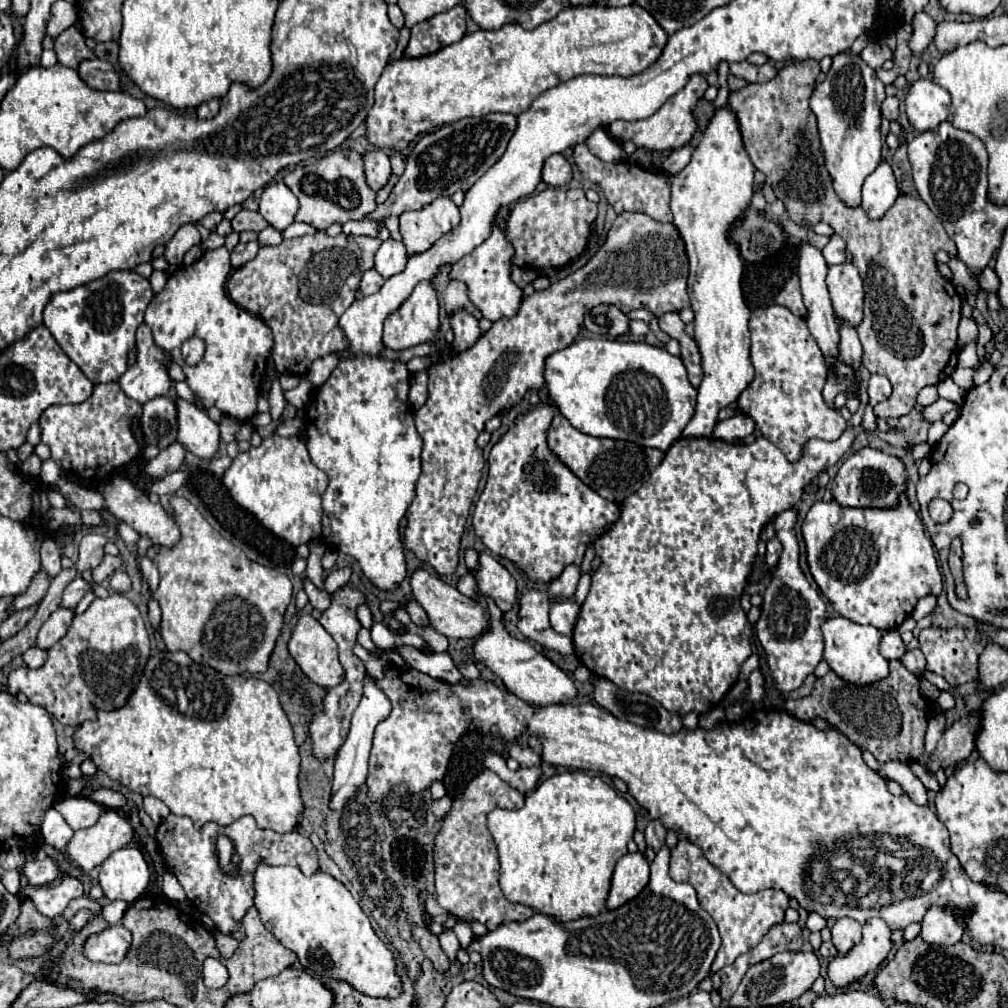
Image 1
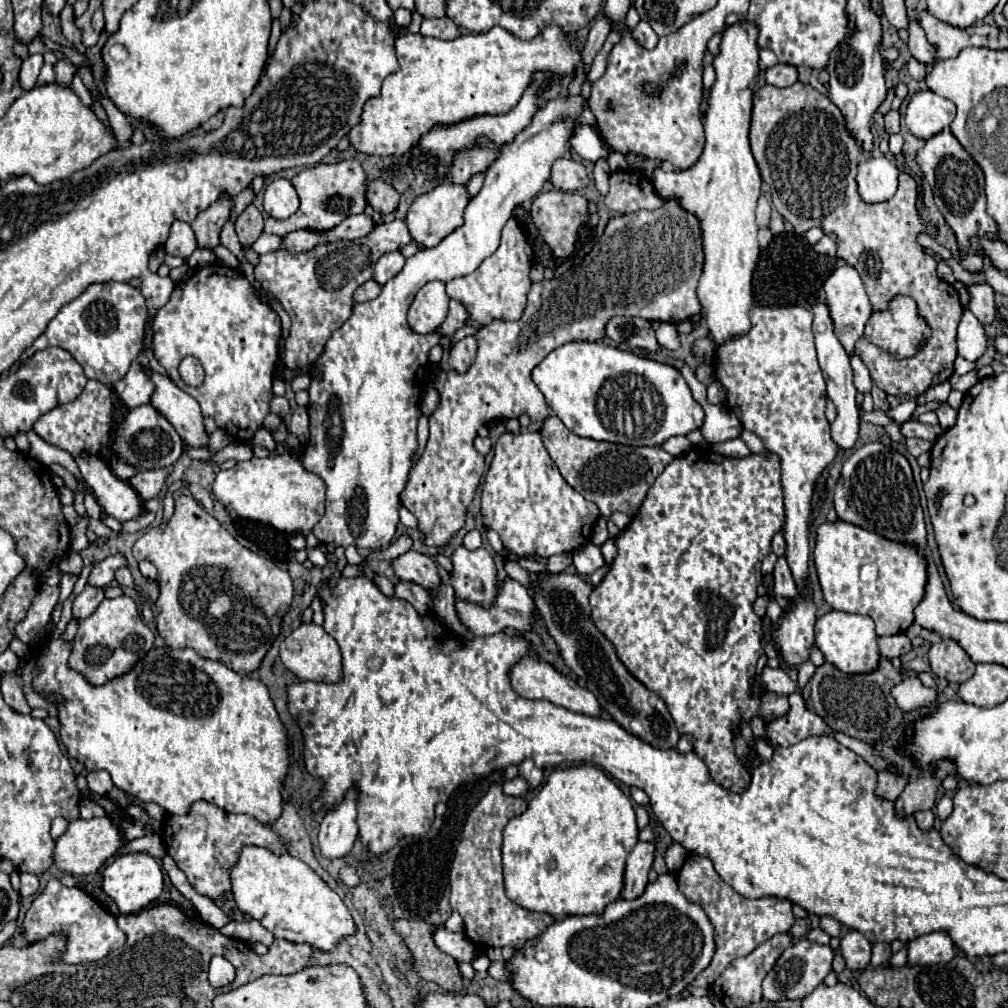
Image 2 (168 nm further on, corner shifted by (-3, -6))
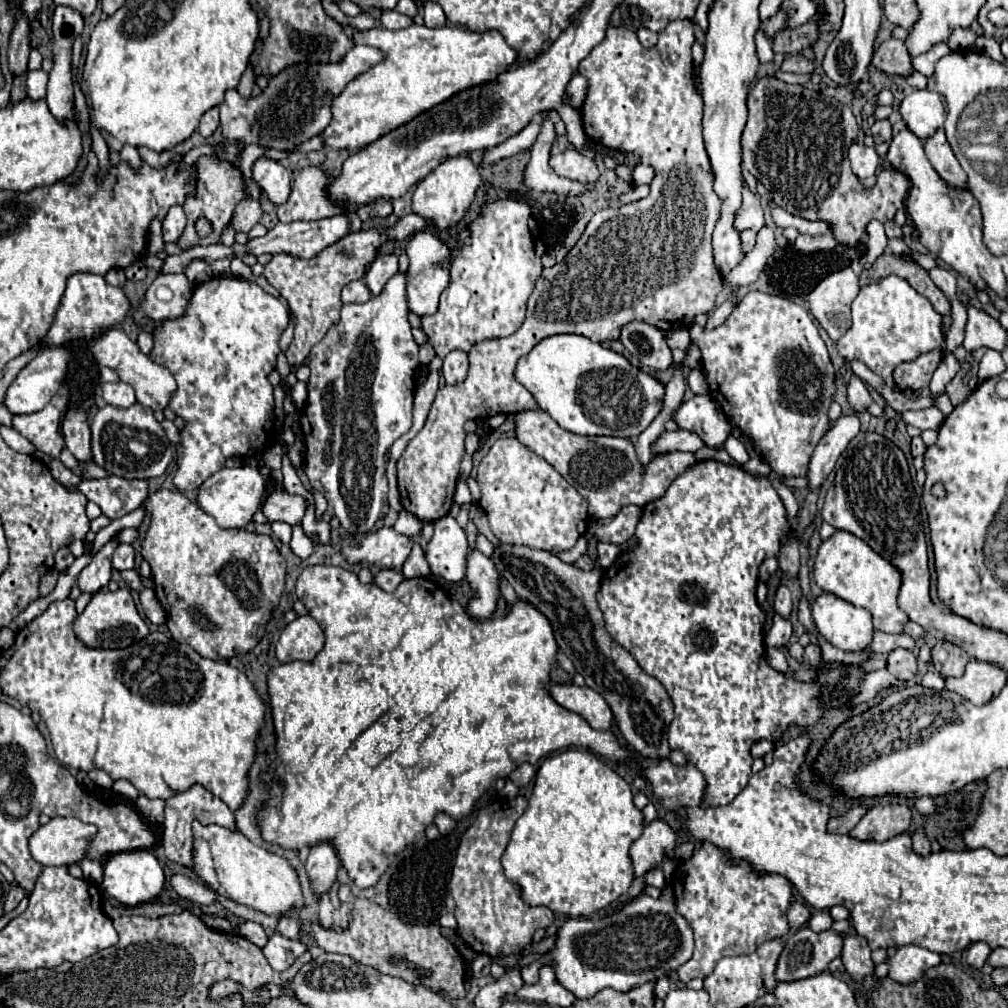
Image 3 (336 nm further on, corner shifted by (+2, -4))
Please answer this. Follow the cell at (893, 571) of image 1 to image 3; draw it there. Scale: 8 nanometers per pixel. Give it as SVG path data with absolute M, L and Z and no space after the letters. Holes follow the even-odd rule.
M836 530L830 538L822 540L814 558L814 580L822 592L866 608L874 618L874 630L900 634L910 620L898 606L898 586L902 584L902 574L898 574L898 568L890 566L890 562L870 550L866 542L846 530Z

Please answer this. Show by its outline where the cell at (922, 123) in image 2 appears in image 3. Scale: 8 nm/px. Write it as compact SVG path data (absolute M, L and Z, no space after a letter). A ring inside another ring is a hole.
M914 90L908 94L900 104L900 114L908 130L914 132L920 140L934 136L946 120L942 96L930 90Z

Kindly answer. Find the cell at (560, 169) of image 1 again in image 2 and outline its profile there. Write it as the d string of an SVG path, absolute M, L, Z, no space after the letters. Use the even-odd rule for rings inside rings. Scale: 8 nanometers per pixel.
M557 158L551 166L551 182L557 190L575 192L589 184L589 172L581 162L569 158Z

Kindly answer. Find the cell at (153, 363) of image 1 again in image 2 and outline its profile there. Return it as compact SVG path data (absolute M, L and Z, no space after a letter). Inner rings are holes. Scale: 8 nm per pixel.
M135 360L129 372L123 376L123 380L115 384L115 392L127 408L137 408L141 404L147 404L151 400L153 390L155 386L151 384L151 378L143 372L143 364L139 360Z

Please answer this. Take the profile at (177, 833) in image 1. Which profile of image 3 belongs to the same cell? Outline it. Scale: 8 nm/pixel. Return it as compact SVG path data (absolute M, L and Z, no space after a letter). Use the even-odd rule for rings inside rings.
M192 786L186 792L174 794L170 800L166 800L166 810L164 810L164 824L162 824L162 846L168 856L168 860L182 864L186 868L194 866L194 836L192 836L192 822L200 820L202 824L218 824L228 830L236 830L234 826L234 814L232 810L214 794L210 794L202 786Z

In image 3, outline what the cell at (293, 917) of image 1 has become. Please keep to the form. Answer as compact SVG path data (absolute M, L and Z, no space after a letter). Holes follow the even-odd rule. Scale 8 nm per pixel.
M198 820L194 822L194 874L208 886L220 886L224 890L224 894L234 900L236 904L246 904L252 910L258 910L262 914L268 916L276 916L282 918L286 912L294 912L304 908L304 894L302 894L302 886L298 882L298 874L296 870L290 866L290 862L286 862L286 858L268 852L256 844L252 844L246 836L242 836L240 832L230 832L228 828L222 826L202 826Z

